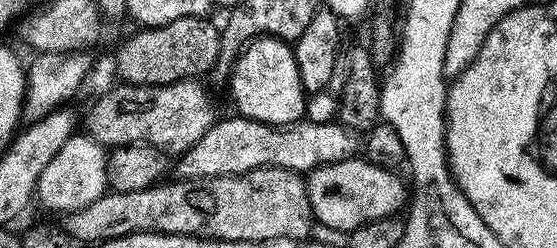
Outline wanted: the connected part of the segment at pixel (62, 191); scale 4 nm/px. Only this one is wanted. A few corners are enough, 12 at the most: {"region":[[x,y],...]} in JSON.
{"region":[[76,132],[40,172],[36,202],[69,216],[107,193],[107,147]]}

